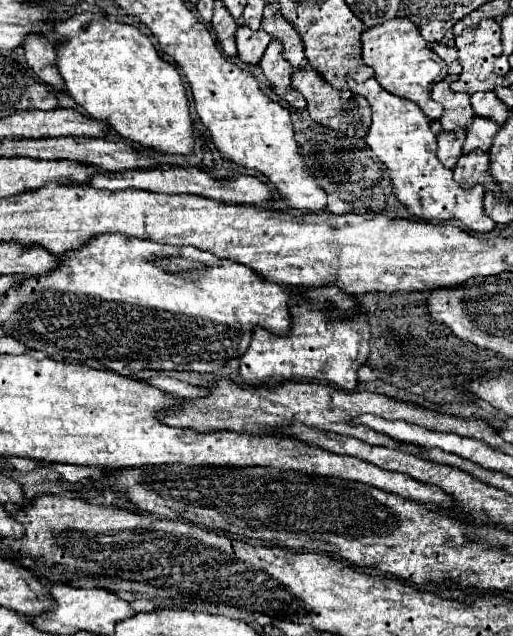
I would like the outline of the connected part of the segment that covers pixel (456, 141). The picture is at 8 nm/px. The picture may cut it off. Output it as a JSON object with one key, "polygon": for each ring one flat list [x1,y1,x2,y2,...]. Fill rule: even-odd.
{"polygon":[[454,130,454,132,440,132,438,134,438,160,454,170,458,158,462,156,462,144,464,144,464,132,462,130]]}

